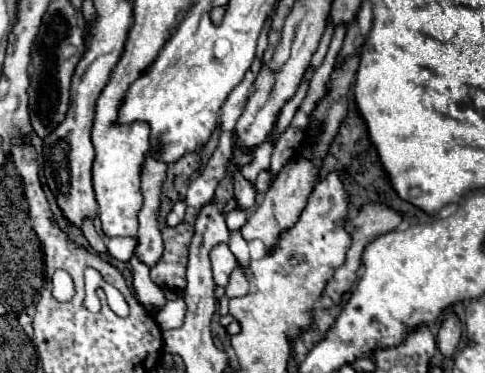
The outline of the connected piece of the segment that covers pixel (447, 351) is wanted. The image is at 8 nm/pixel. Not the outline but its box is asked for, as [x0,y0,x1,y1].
[436,313,462,357]

